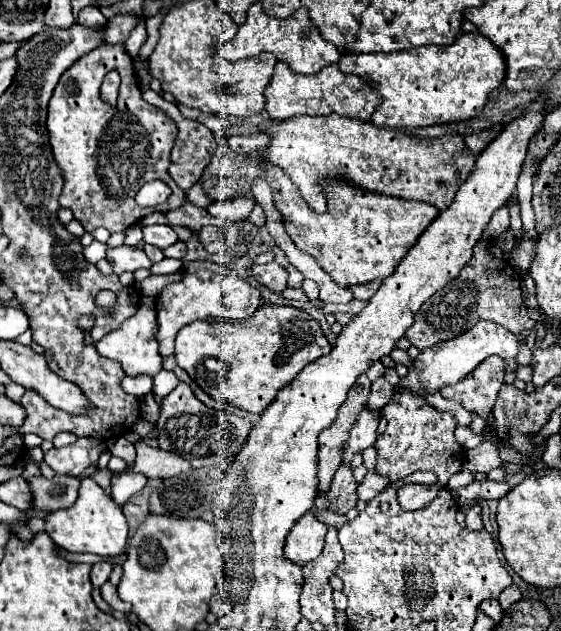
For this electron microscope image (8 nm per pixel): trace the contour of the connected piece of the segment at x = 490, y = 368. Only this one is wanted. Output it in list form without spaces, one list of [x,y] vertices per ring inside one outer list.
[[[490,356],[458,384],[440,388],[440,394],[446,400],[456,400],[466,410],[482,416],[486,420],[486,428],[482,432],[484,438],[492,442],[500,442],[494,434],[492,406],[496,402],[496,396],[502,384],[504,384],[504,360],[498,356]]]

